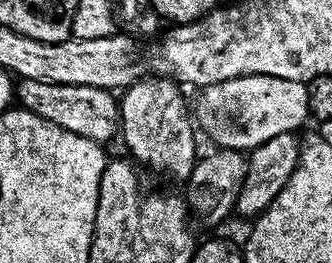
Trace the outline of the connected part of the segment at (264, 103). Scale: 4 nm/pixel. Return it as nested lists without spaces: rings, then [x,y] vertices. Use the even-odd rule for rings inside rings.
[[[242,76],[204,88],[200,96],[203,97],[199,100],[198,127],[202,131],[204,128],[216,140],[214,143],[220,148],[240,150],[256,148],[261,146],[261,142],[269,142],[269,138],[277,138],[277,134],[298,133],[299,127],[311,116],[307,85],[301,80],[286,80],[276,76]]]

